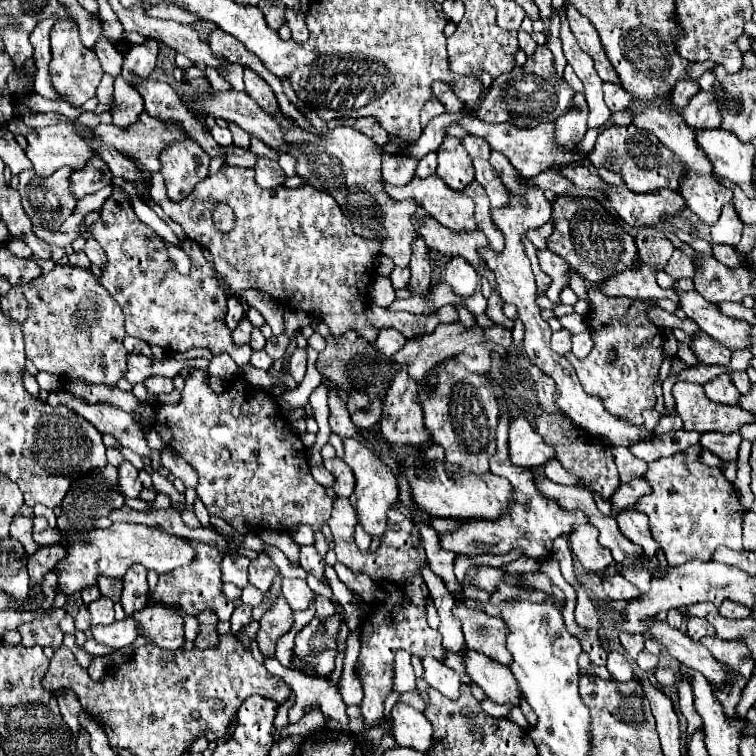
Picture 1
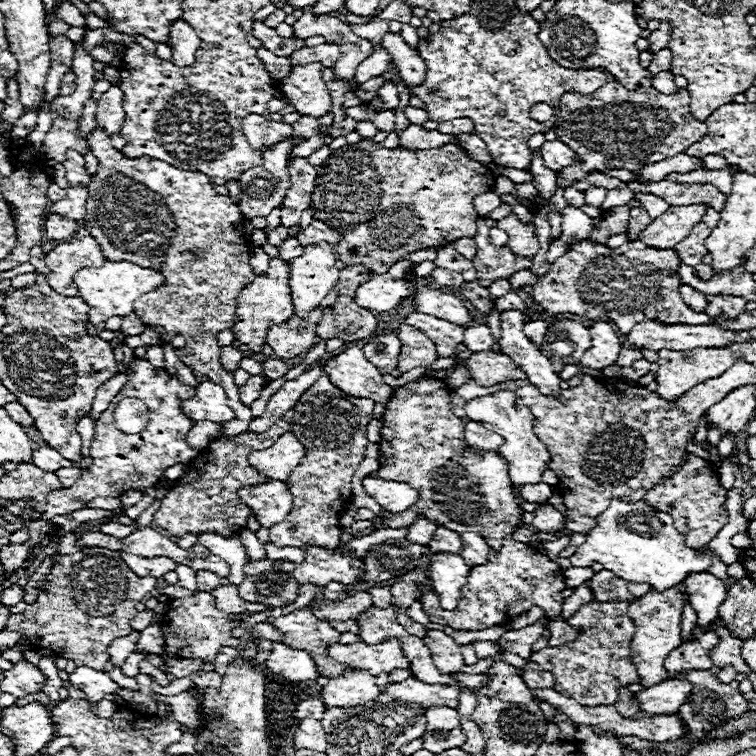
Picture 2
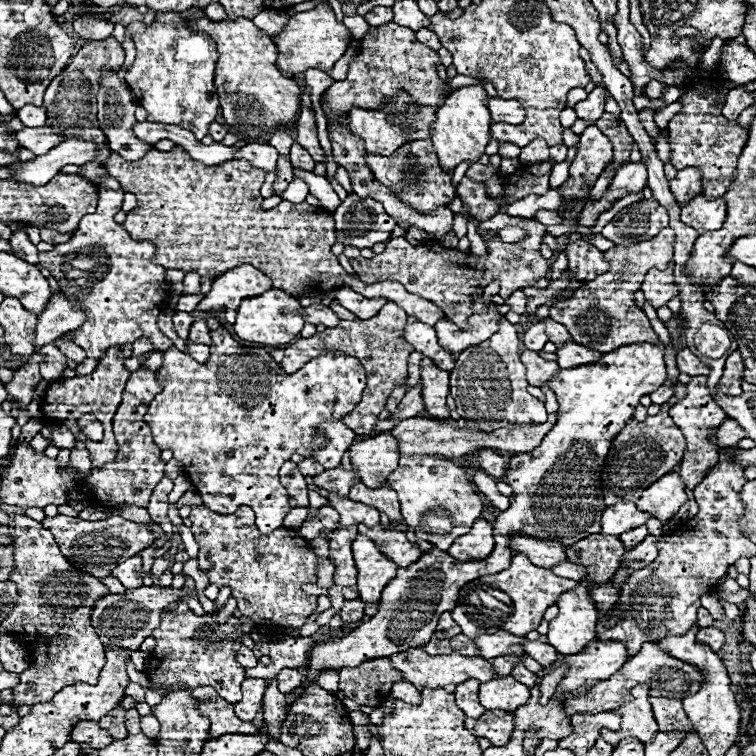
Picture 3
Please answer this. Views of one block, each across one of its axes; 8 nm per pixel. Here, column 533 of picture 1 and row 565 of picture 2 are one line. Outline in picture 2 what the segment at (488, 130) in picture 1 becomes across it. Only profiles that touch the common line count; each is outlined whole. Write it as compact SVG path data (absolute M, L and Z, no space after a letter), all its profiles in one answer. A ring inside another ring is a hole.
M120 552L120 556L132 568L132 572L136 572L138 576L162 578L166 572L176 570L176 562L174 560L168 560L164 556L142 558L142 556L134 556L134 554L128 554L128 552Z

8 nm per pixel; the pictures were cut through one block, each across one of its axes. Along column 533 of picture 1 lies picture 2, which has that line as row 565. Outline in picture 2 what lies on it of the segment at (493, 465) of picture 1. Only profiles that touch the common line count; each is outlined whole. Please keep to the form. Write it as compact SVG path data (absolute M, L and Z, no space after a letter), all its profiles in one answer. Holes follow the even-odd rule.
M506 540L502 552L492 550L486 564L470 568L468 584L464 586L464 594L456 610L444 610L432 588L426 588L418 600L422 602L424 612L436 624L450 626L454 630L486 630L496 624L506 624L508 620L528 612L534 606L542 608L546 618L556 618L564 602L560 592L566 588L566 578L556 562L548 560L548 556L540 554L536 548L524 542Z

